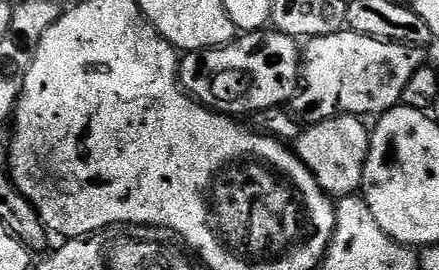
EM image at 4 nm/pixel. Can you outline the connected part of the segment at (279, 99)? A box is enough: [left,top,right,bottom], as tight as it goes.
[178,28,303,116]

